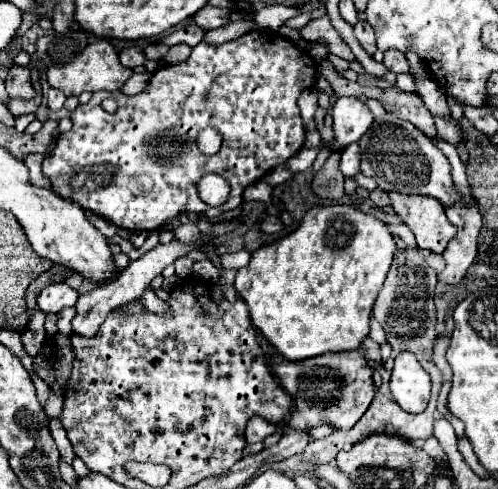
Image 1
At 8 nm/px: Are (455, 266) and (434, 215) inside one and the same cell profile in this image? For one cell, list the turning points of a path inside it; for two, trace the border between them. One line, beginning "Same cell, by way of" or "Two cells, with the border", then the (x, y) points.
Two cells, with the border (442, 254), (446, 250), (448, 243), (455, 237), (455, 234), (457, 233), (455, 225), (452, 225), (450, 223), (450, 220), (446, 215), (445, 208)

